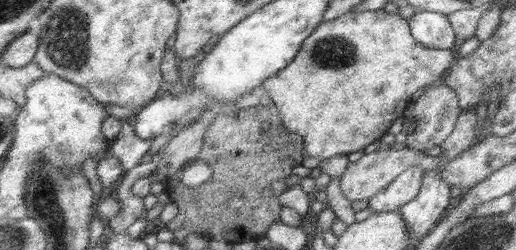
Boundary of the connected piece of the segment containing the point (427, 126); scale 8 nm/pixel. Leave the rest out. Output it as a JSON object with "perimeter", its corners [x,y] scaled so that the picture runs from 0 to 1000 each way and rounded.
{"perimeter":[[[851,328],[835,344],[808,404],[800,408],[791,436],[791,456],[800,480],[793,496],[787,572],[797,596],[826,604],[853,580],[886,496],[893,460],[884,368],[866,340]]]}

